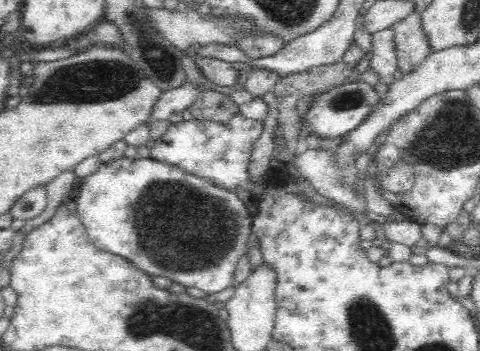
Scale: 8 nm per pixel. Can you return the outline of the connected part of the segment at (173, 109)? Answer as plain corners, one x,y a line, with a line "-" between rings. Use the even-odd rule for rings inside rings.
188,80
181,87
162,91
144,123
149,125
153,121
167,121
171,115
182,113
197,99
201,91

